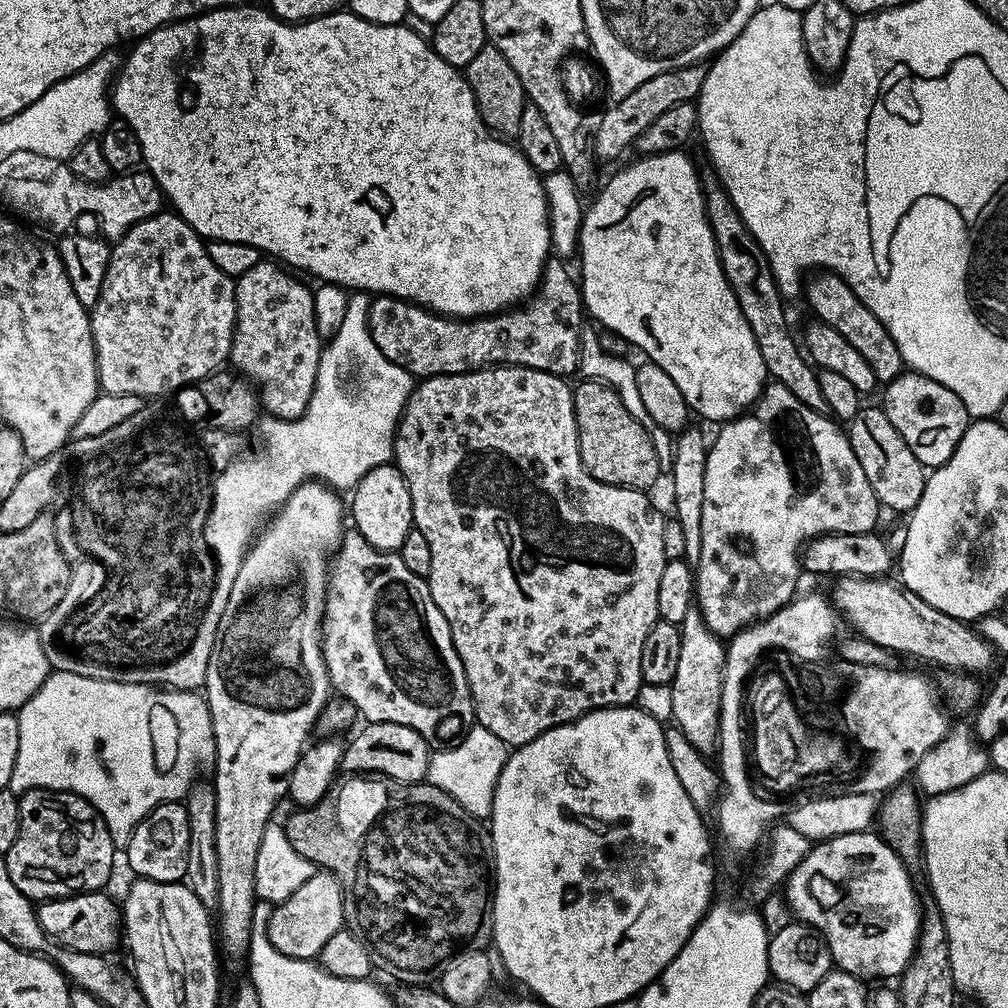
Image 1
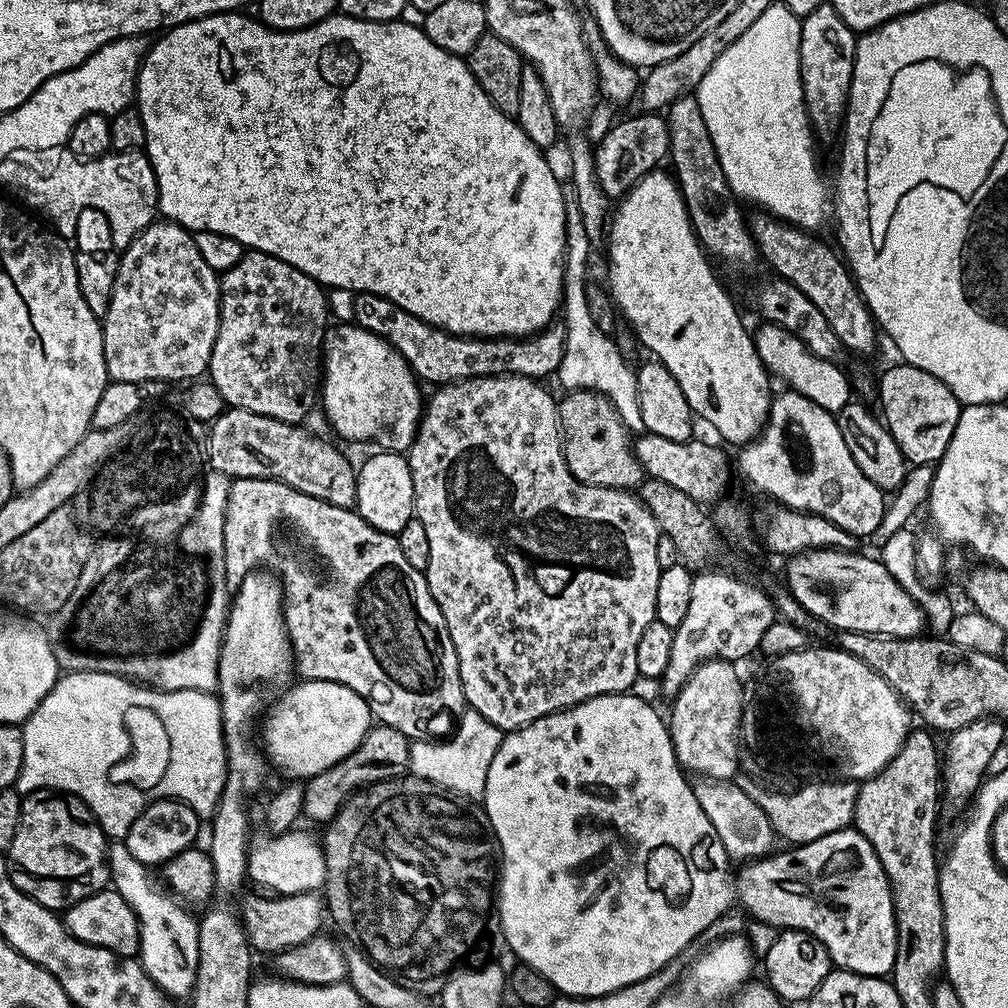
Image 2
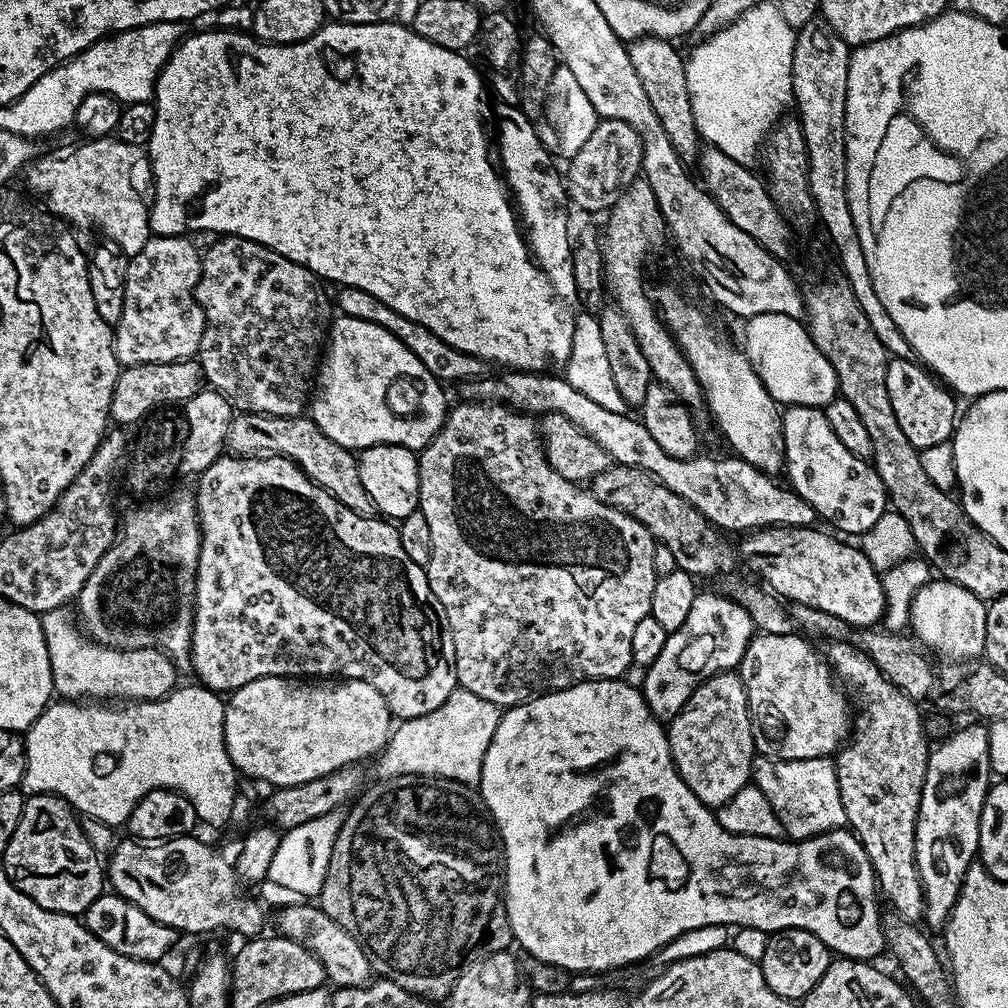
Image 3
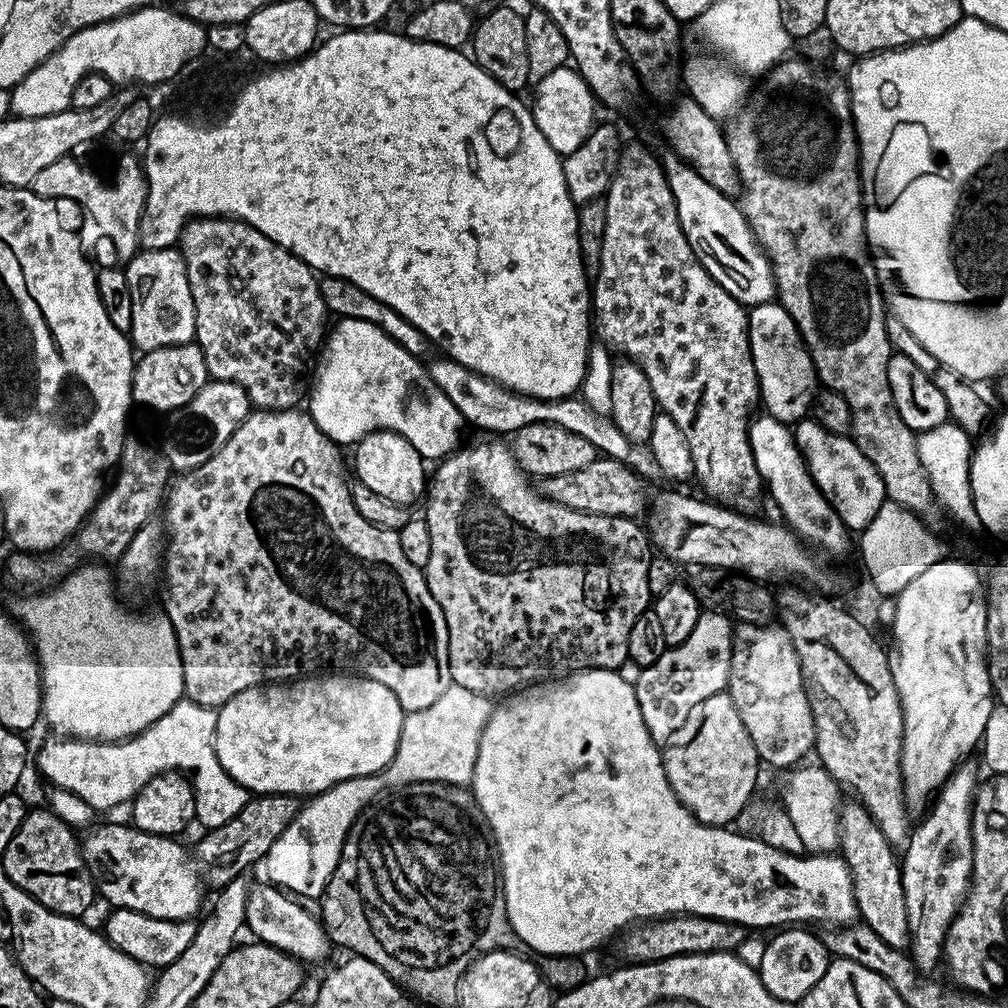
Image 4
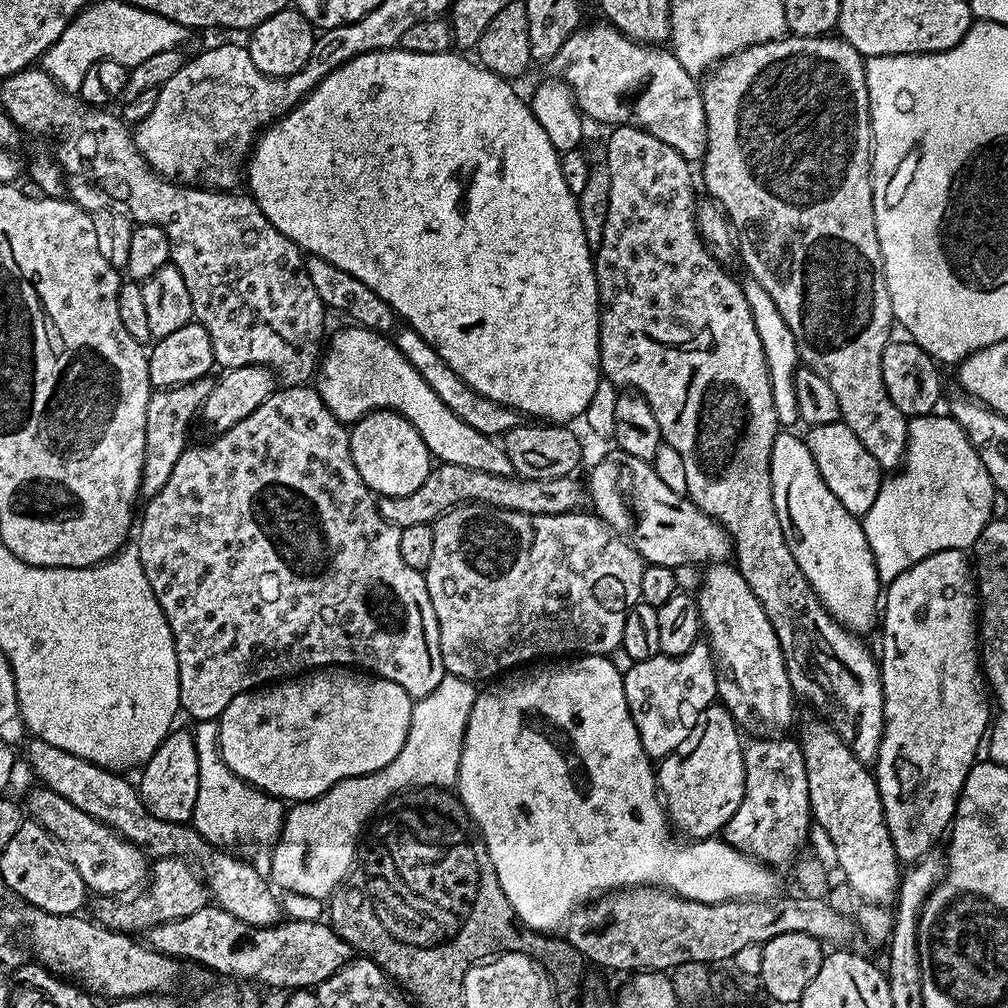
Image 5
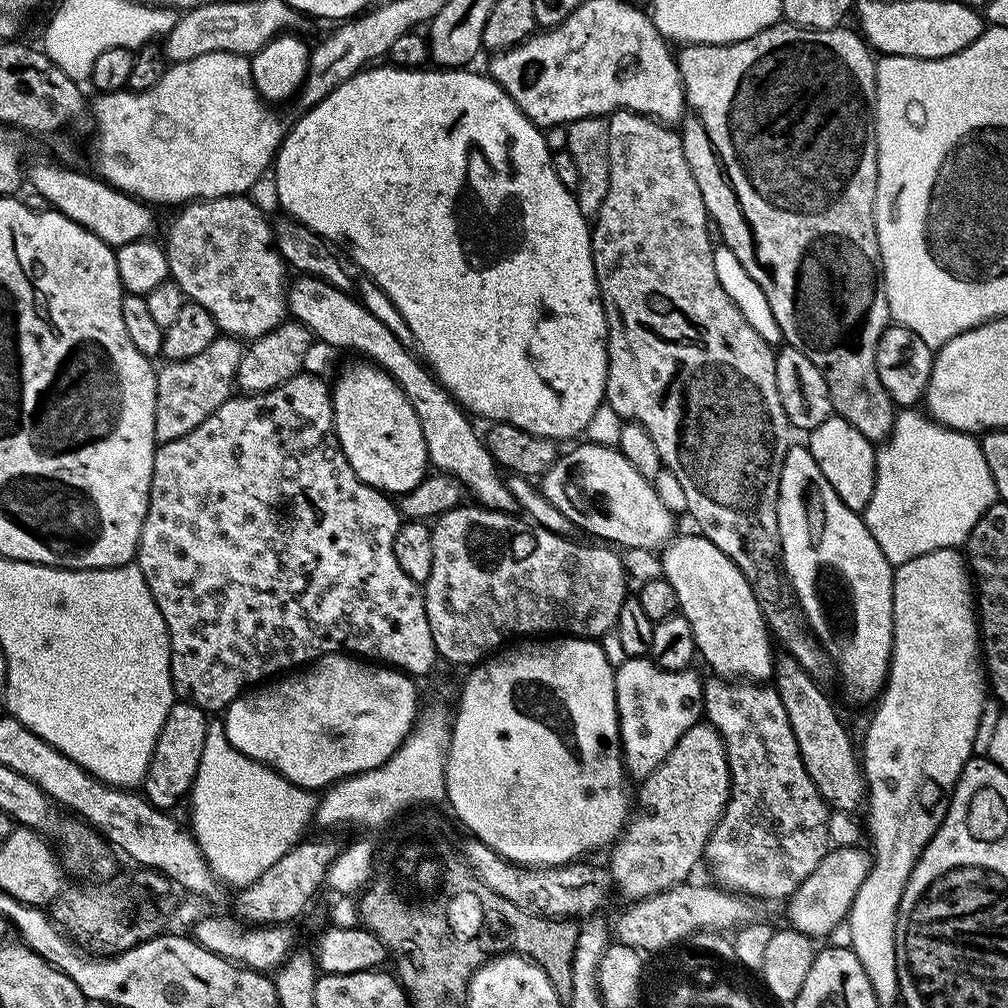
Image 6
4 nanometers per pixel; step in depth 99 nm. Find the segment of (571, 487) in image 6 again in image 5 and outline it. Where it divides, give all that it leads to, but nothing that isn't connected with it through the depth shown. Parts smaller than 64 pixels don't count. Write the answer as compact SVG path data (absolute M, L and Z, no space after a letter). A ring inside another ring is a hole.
M619 450L613 453L613 456L608 456L593 466L588 484L586 480L586 492L590 497L590 504L592 500L596 507L593 508L595 515L620 533L644 561L680 570L683 569L683 564L722 564L733 555L732 540L724 526L709 518L687 495L674 494L674 490L670 490L670 486L666 486L666 482L658 478L649 461L628 456Z

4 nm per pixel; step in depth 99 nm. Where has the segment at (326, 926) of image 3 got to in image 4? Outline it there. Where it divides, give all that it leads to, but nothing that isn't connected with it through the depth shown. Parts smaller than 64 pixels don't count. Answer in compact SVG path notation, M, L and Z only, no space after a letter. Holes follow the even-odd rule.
M263 882L251 889L246 902L246 918L244 923L247 931L252 931L257 941L261 944L269 944L278 950L288 952L305 965L311 966L328 956L330 941L327 931L315 915L311 916L303 908L299 899L293 898L289 893ZM316 919L316 920L315 920Z

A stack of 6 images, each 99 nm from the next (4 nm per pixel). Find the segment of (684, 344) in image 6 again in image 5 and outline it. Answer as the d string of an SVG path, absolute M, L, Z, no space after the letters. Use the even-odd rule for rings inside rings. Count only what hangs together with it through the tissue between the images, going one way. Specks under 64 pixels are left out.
M622 124L611 129L608 136L608 163L606 169L610 174L609 214L606 215L605 232L599 249L594 252L596 265L596 281L598 282L598 298L600 299L600 370L603 379L616 385L620 390L631 390L633 393L646 398L654 419L658 422L661 441L669 444L678 454L682 454L682 463L686 465L686 495L693 500L712 520L724 526L728 537L732 540L735 567L740 569L742 578L746 578L746 586L762 602L762 610L766 610L766 618L770 618L770 626L774 626L774 634L780 643L782 658L786 662L788 677L792 683L793 693L802 696L806 703L813 704L819 715L842 738L842 742L850 748L862 763L871 765L878 754L880 739L884 733L884 691L877 657L863 644L861 637L855 632L848 631L839 624L822 606L818 594L808 585L807 578L802 574L798 562L794 562L794 554L790 554L790 546L782 534L782 526L778 522L776 507L772 501L772 483L770 482L770 454L774 446L774 438L782 426L774 414L774 394L770 386L770 374L766 366L766 354L762 350L762 338L758 338L758 329L754 327L754 314L750 314L750 302L746 302L743 283L735 280L728 272L723 272L721 261L715 260L708 252L708 246L696 229L696 188L692 185L693 165L674 146L666 146L666 142L658 142L654 134L646 134L641 128L632 128Z

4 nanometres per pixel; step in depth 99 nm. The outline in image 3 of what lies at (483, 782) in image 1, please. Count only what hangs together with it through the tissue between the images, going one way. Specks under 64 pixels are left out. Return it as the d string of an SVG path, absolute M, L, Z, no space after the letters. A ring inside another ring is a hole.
M457 687L446 702L430 714L414 720L401 720L393 727L384 751L379 753L381 777L439 778L461 786L480 783L486 750L498 730L501 709Z

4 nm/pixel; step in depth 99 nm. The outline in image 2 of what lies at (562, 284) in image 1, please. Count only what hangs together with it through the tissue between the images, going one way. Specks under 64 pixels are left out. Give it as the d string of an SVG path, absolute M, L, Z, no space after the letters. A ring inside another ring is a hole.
M357 292L353 298L353 321L375 335L385 337L390 346L396 348L398 354L405 359L414 373L421 381L429 380L432 386L453 384L456 380L469 380L483 376L531 376L545 378L551 374L559 373L562 354L566 350L567 338L565 329L558 326L549 326L535 336L517 338L514 336L498 336L485 338L482 336L456 336L453 332L444 332L440 328L422 322L422 318L414 318L402 306L390 302L385 296L373 292Z

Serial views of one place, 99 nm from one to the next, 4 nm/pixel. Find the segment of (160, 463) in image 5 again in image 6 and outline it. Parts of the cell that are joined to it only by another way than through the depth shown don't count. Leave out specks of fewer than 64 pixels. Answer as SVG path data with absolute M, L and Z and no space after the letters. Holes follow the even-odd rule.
M220 334L214 342L210 342L210 346L206 346L206 350L202 350L202 354L194 354L194 358L165 363L163 365L165 368L161 367L157 371L154 430L160 444L170 442L174 438L182 438L182 434L188 434L190 430L194 430L194 426L204 422L214 410L218 410L218 406L222 406L222 402L226 402L229 396L233 395L236 371L245 349L245 345L237 337Z

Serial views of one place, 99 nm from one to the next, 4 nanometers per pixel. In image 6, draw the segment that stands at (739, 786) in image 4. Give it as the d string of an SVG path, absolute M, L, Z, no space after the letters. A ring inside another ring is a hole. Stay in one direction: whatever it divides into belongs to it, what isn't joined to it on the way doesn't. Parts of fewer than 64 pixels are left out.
M701 722L693 726L690 730L686 730L686 734L682 734L682 738L678 738L678 746L674 746L674 750L670 750L670 754L662 762L662 766L658 766L658 770L654 770L649 776L645 776L640 788L640 813L633 815L628 823L624 826L624 831L620 833L620 839L611 845L612 864L610 863L610 880L622 895L628 896L629 901L641 900L644 896L653 896L659 892L665 892L666 889L672 888L675 884L683 884L689 879L688 876L696 868L696 863L701 863L704 848L708 844L710 834L716 829L716 824L722 818L724 807L728 804L730 793L732 791L732 779L730 778L730 770L728 769L728 759L726 758L726 750L724 749L724 740L718 734L718 730L713 728L707 722Z

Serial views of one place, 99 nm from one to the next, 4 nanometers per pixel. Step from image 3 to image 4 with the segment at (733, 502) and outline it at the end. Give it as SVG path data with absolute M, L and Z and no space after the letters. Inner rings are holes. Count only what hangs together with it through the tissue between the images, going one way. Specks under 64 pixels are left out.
M439 358L433 364L427 365L430 378L447 398L450 398L455 409L460 413L463 423L470 426L473 424L476 428L481 428L481 433L495 434L500 438L511 437L518 430L522 430L522 426L535 426L538 422L546 422L550 426L562 426L562 430L570 430L570 434L578 434L578 438L586 438L586 442L590 442L595 446L597 453L603 454L609 460L620 460L627 464L629 468L636 471L636 475L645 481L660 480L661 472L658 462L654 460L654 454L643 444L632 444L630 438L626 438L626 434L622 434L622 430L618 430L618 426L614 424L612 419L607 415L594 411L579 395L567 396L561 400L543 400L542 398L534 398L526 394L518 394L513 388L502 386L498 382L494 382L490 378L486 378L482 374L478 374L474 370L470 370L466 366L462 366L462 362L454 362L447 358Z

